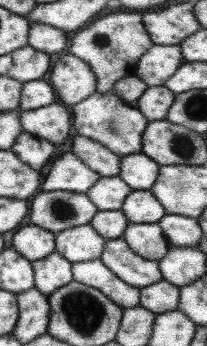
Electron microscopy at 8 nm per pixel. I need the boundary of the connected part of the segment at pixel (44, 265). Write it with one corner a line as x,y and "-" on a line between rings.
53,251
42,259
31,261
33,269
33,287
42,295
49,296
72,281
72,264
59,253

